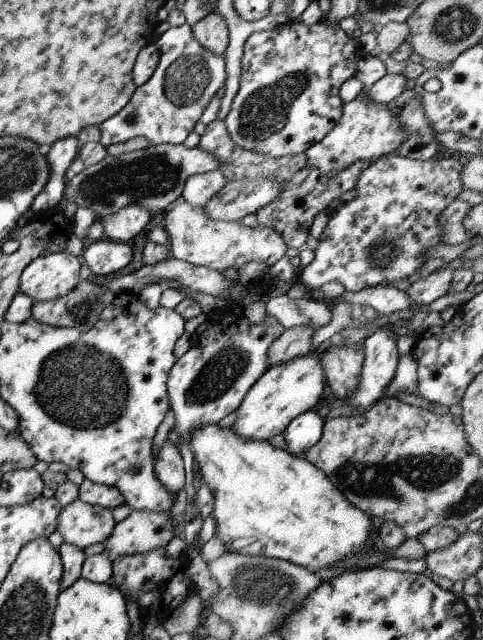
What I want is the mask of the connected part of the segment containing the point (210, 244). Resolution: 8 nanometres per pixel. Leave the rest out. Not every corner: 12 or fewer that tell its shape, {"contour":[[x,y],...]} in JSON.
{"contour":[[179,198],[164,217],[170,257],[220,272],[272,266],[282,237],[210,220]]}

